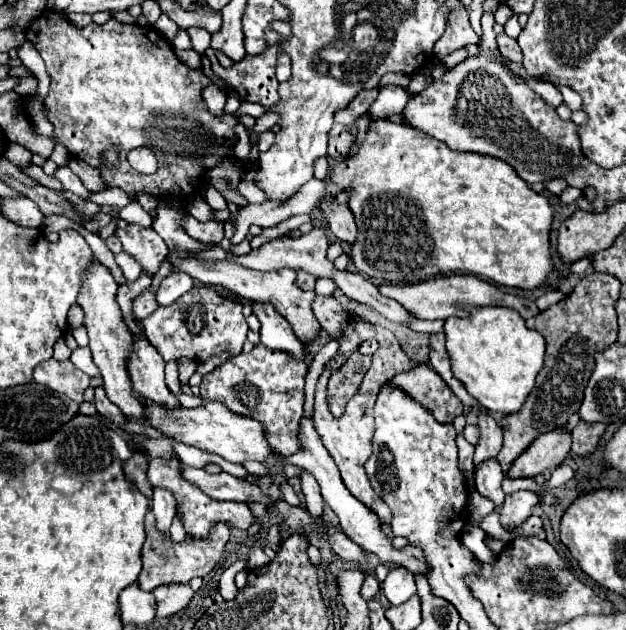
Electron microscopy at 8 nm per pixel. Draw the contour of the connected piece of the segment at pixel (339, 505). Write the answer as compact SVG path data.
M304 416L304 418L302 418L298 436L300 436L300 444L302 444L300 452L296 452L294 456L290 457L277 456L277 465L284 466L286 464L294 464L294 466L300 466L300 468L306 468L308 472L312 472L314 478L316 478L318 484L320 484L324 502L336 512L336 516L338 516L338 520L340 520L340 528L342 528L358 546L362 546L362 548L368 550L368 552L374 552L382 562L400 564L400 566L404 566L404 568L408 568L412 574L414 574L414 572L424 572L424 574L426 574L426 560L424 560L422 552L420 552L418 548L414 548L414 546L406 546L404 550L394 550L394 548L390 546L388 536L386 536L386 534L382 532L382 528L380 528L378 516L376 516L372 510L368 510L362 502L358 502L358 500L348 492L348 488L344 486L344 482L342 482L342 478L340 478L340 472L338 472L338 468L336 468L336 464L334 464L334 460L330 458L328 450L324 448L322 440L320 440L320 436L318 436L318 432L316 432L316 426L314 426L312 416Z

